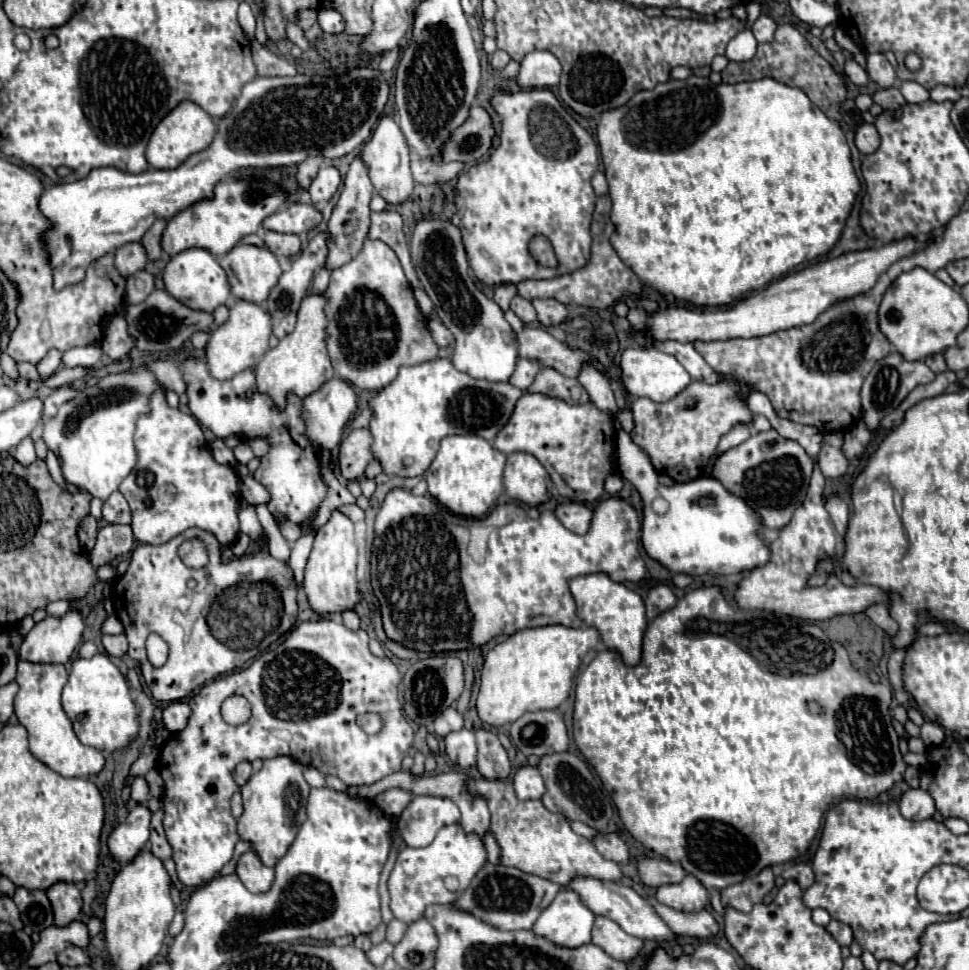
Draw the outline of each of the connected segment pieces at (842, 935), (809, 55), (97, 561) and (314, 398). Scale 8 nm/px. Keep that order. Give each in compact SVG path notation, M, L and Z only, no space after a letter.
M831 920L827 924L827 932L841 944L841 946L849 946L853 942L853 932L847 924L839 922L839 920Z
M782 23L779 24L776 32L779 32L779 38L773 40L771 44L759 44L757 54L749 62L729 62L729 66L721 72L725 84L737 84L737 82L747 82L747 80L759 80L759 78L773 78L781 84L787 86L797 86L801 88L809 100L831 120L841 122L841 110L839 104L847 100L847 88L839 74L833 70L833 66L819 56L811 44L801 36L795 26Z
M107 524L105 530L103 528L99 530L99 538L95 542L95 548L89 552L89 558L93 566L101 566L131 554L133 548L135 548L135 538L129 526Z
M333 378L329 382L325 382L315 394L311 394L303 400L303 422L305 422L307 438L319 448L327 448L327 450L337 448L355 408L357 408L357 396L345 380Z

